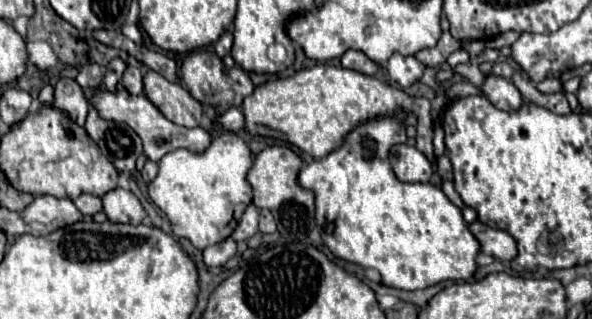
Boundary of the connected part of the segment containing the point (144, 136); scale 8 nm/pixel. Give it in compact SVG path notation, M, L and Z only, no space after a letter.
M93 88L93 94L89 96L89 104L99 112L99 116L103 120L115 120L115 122L125 122L127 126L131 126L139 138L143 140L143 150L145 156L153 162L159 162L165 154L179 150L179 148L187 148L193 152L203 152L209 142L211 142L211 134L205 132L203 128L183 128L173 124L171 120L167 120L153 102L149 102L147 96L131 96L125 88L119 88L117 92L109 92L105 88Z

